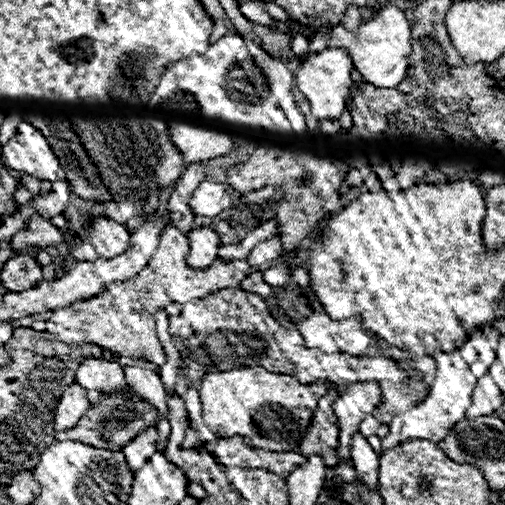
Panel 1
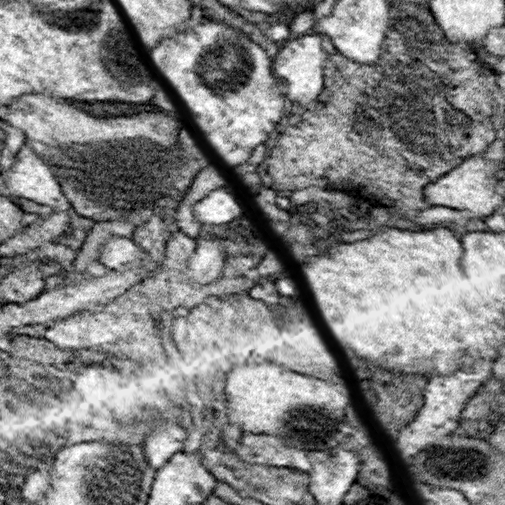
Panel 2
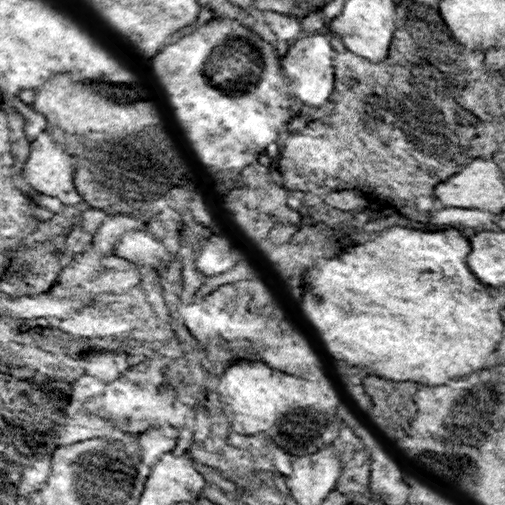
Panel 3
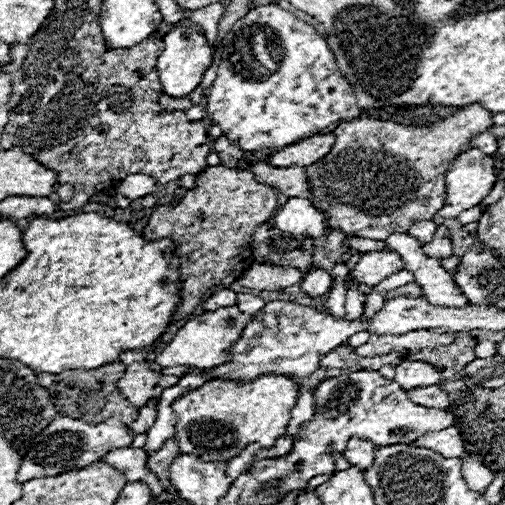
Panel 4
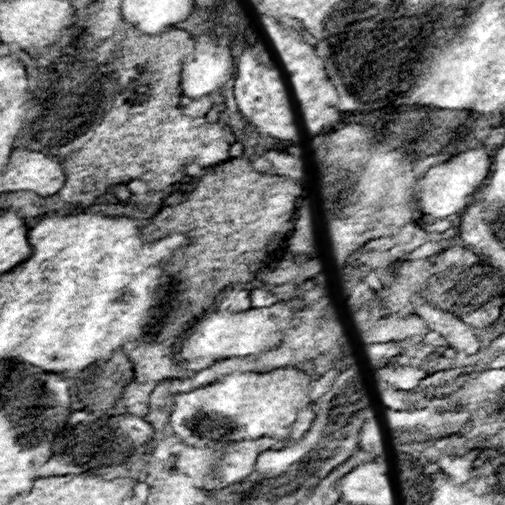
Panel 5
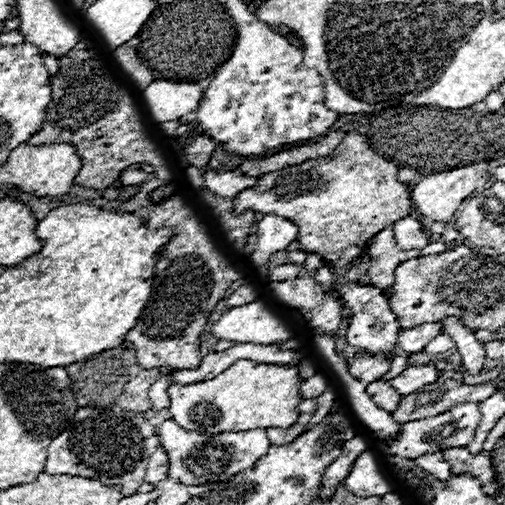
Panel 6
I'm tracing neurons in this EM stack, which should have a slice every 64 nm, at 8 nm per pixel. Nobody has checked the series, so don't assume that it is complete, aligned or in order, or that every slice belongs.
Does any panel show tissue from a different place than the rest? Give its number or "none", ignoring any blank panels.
none

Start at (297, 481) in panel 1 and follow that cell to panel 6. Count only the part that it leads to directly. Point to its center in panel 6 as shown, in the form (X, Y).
(196, 460)

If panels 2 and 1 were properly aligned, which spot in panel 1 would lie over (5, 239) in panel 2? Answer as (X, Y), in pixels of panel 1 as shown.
(4, 218)

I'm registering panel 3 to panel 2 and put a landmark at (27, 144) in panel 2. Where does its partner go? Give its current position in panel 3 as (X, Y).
(45, 131)

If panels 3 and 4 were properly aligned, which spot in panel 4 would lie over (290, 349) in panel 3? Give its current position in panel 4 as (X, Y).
(234, 366)

